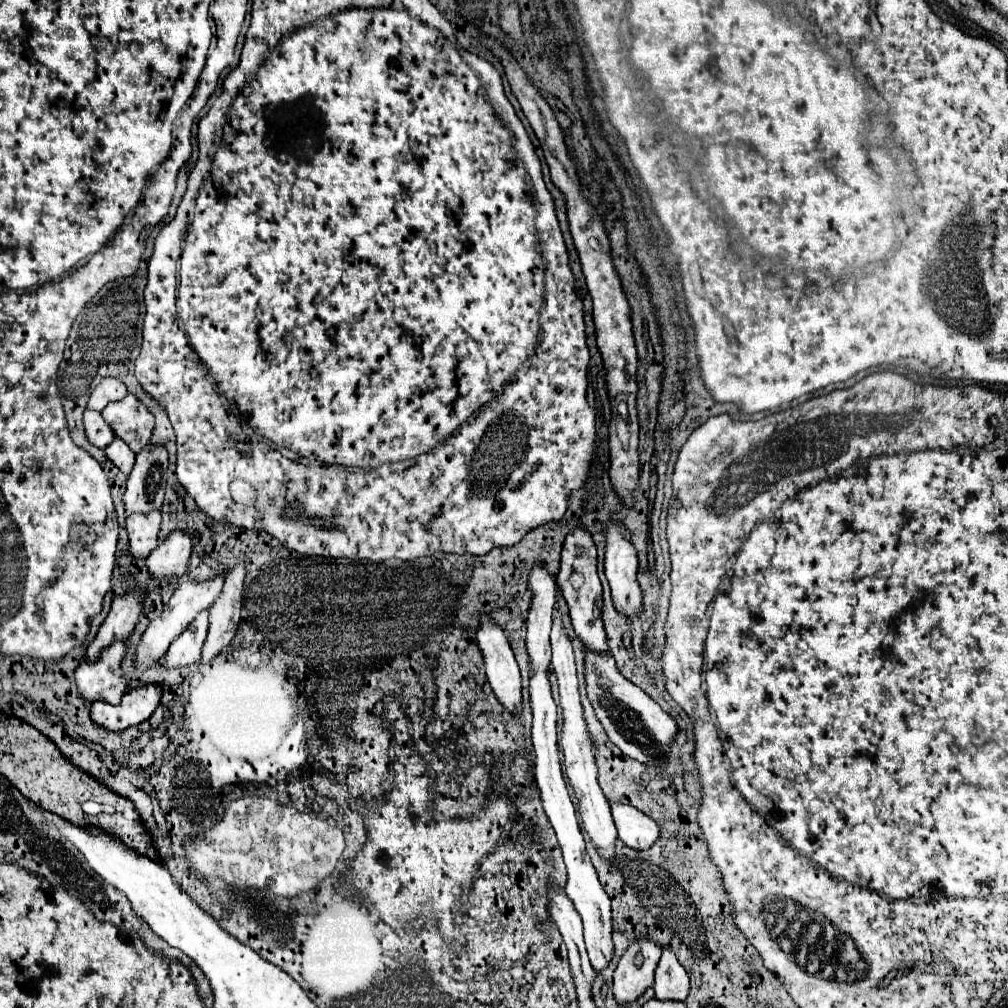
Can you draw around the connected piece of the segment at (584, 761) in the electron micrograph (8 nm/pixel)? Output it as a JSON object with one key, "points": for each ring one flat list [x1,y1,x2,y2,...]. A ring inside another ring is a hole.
{"points":[[554,610,554,624,552,624,552,670,558,678,558,690,560,690,560,708,564,714,564,726,562,726,562,736,560,736,560,746,564,754,564,766,568,780,574,788,574,794,580,802,580,816,584,824,584,832,590,836,592,844,596,846,596,852,602,856,602,860,610,862,614,858,614,846,618,840,614,820,610,814,610,804,604,798,598,780,596,780,596,762,594,762,594,752,592,752,592,742,590,734,586,728,582,704,580,704,580,694,578,694,578,680,576,680,576,668,574,668,574,652,572,644,566,636,566,630,562,626,562,616,558,610]]}

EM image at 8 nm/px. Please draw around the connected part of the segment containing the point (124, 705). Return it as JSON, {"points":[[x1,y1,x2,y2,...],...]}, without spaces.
{"points":[[148,684,144,688,126,692,118,706,110,706,106,702,94,702,90,708,90,716,94,724,100,724,100,728,108,728,110,732,126,730,130,726,148,720,156,710,156,706,160,704,160,696,162,688]]}

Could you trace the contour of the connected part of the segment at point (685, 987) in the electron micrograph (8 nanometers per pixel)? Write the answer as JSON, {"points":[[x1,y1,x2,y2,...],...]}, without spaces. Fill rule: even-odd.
{"points":[[662,950,662,958,660,958,658,968,656,968,654,990,656,990,658,1000,684,1002,688,996,688,990,690,990,688,974,670,950]]}

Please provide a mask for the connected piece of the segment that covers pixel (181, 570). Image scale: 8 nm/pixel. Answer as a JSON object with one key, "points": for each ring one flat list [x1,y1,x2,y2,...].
{"points":[[172,532,160,546,146,558,146,568,152,578,158,582,180,580,186,574,190,562,192,540,188,534]]}

